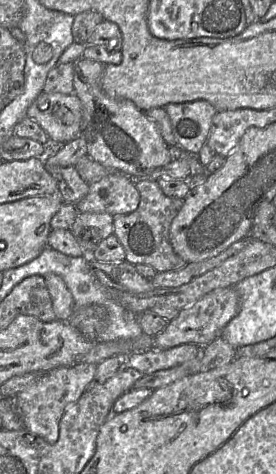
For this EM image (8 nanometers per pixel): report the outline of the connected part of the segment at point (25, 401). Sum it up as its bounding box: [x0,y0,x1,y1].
[16,363,96,444]

